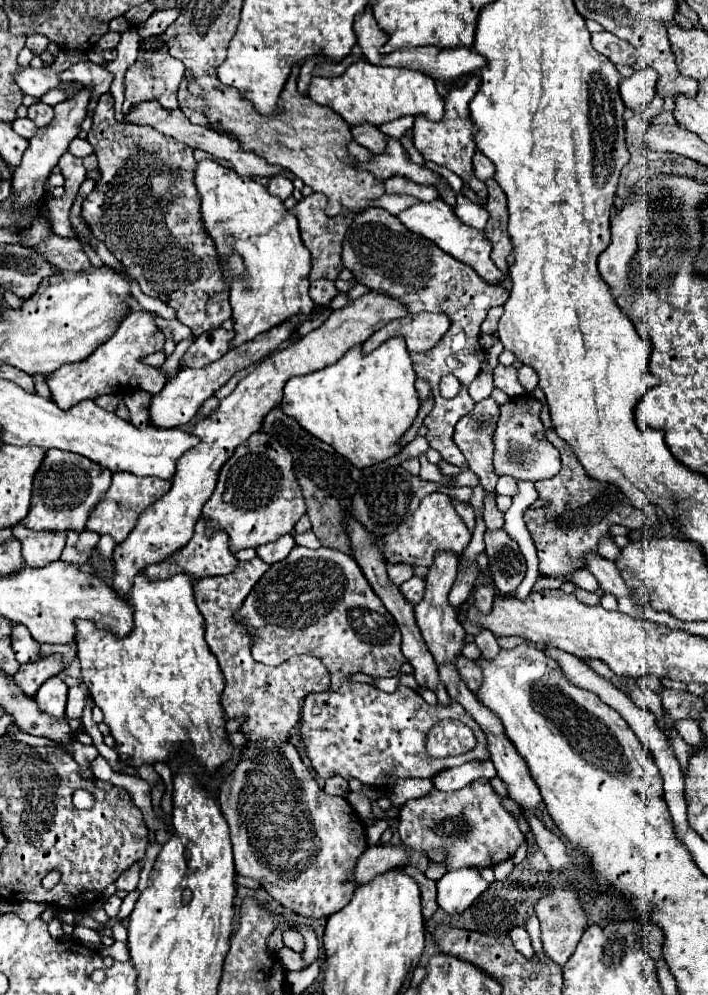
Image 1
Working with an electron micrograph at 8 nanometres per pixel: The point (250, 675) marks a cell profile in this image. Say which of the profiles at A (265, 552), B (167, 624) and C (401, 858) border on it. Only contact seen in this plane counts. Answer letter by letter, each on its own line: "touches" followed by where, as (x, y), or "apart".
A: touches (262, 560)
B: touches (210, 650)
C: touches (357, 861)

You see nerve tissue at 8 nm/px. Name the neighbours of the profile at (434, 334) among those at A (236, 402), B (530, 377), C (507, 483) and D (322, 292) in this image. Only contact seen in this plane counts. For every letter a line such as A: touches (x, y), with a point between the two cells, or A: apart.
A: touches (383, 325)
B: apart
C: apart
D: apart

